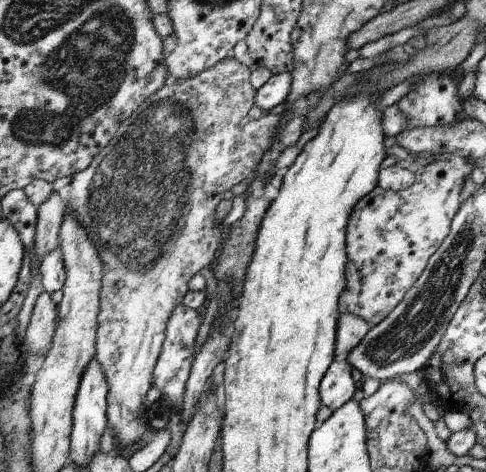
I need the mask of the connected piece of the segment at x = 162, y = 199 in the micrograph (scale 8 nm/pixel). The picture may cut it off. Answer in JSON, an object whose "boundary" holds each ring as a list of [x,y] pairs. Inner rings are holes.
{"boundary":[[[232,55],[209,70],[193,75],[193,78],[175,79],[171,85],[164,84],[164,87],[156,93],[157,95],[153,95],[153,99],[149,99],[149,103],[145,103],[145,107],[141,107],[141,111],[137,111],[137,115],[133,115],[133,123],[129,123],[129,127],[125,127],[125,131],[121,131],[121,135],[117,135],[117,139],[113,139],[113,143],[109,143],[109,147],[105,147],[105,151],[101,151],[101,155],[97,155],[97,159],[93,159],[93,167],[87,167],[73,176],[70,183],[69,200],[66,203],[67,210],[71,211],[71,215],[80,221],[81,227],[88,233],[89,240],[96,245],[104,265],[103,289],[100,291],[99,331],[96,333],[96,353],[99,364],[104,369],[105,375],[108,376],[109,427],[115,433],[113,437],[117,439],[119,447],[129,447],[133,443],[141,443],[141,440],[144,445],[147,443],[147,435],[151,433],[151,430],[143,420],[143,401],[151,387],[151,373],[155,373],[155,365],[159,355],[163,353],[168,323],[172,319],[176,307],[184,303],[189,291],[189,281],[195,277],[195,273],[207,268],[207,265],[211,265],[211,261],[215,259],[215,251],[219,247],[219,235],[225,229],[220,222],[217,223],[217,227],[213,225],[215,207],[223,199],[223,191],[229,191],[231,187],[241,183],[243,179],[247,179],[257,165],[262,162],[264,155],[273,145],[276,130],[283,119],[281,114],[265,113],[257,121],[248,116],[250,109],[256,105],[257,90],[252,87],[249,67],[240,63]]]}

